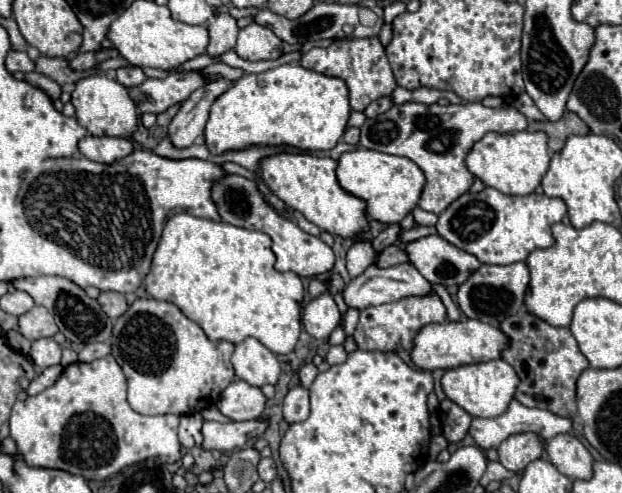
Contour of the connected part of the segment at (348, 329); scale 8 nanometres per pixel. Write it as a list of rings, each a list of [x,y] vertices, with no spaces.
[[[348,308],[343,320],[343,328],[347,337],[353,335],[357,322],[359,321],[359,316],[359,310]]]

